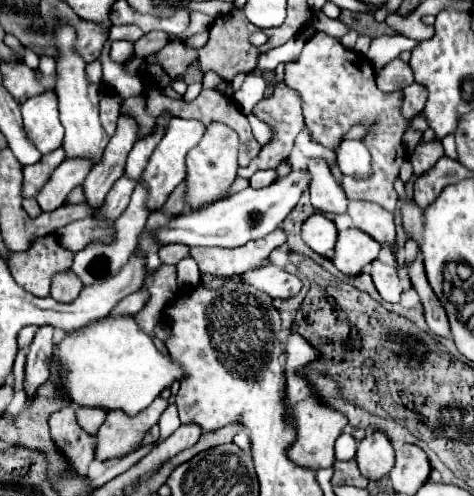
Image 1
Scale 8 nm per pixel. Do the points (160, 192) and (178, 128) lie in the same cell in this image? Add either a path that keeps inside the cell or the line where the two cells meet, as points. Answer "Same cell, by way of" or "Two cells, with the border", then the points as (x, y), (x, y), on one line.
Same cell, by way of (167, 185)

